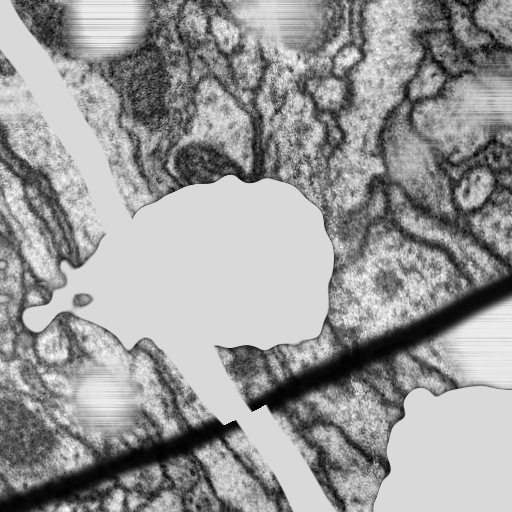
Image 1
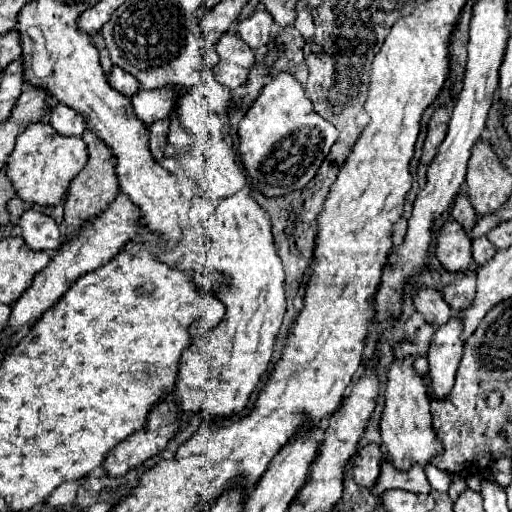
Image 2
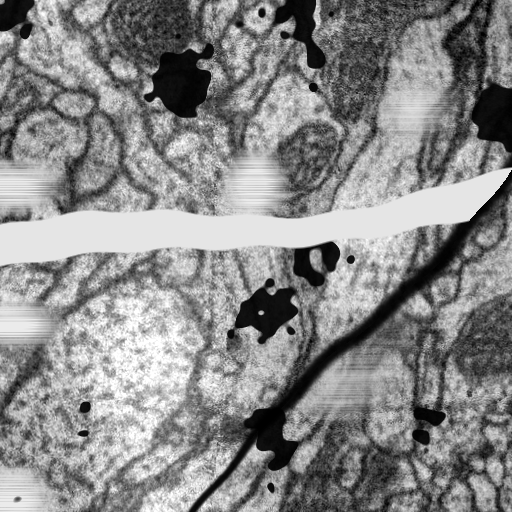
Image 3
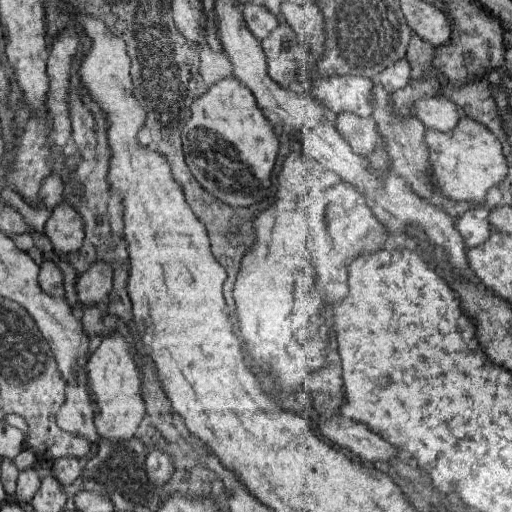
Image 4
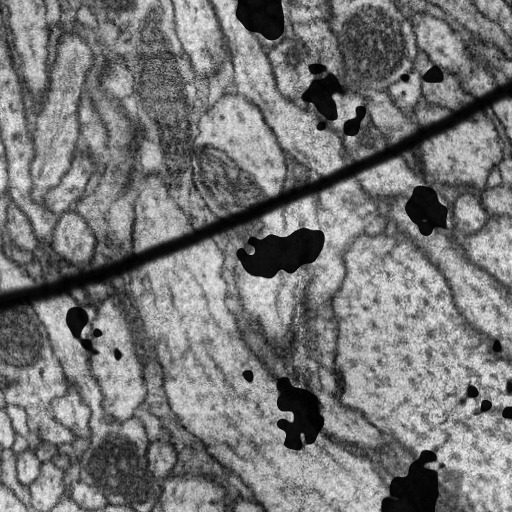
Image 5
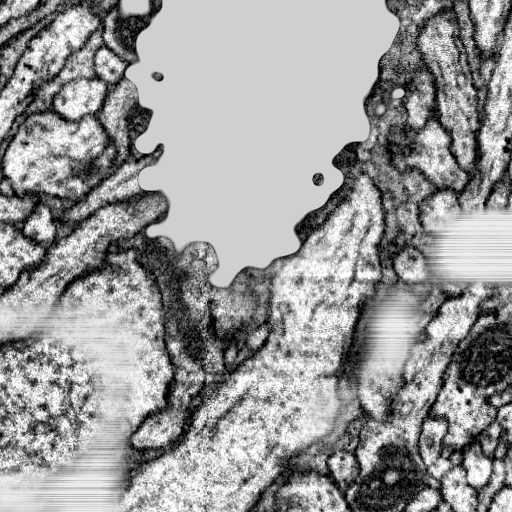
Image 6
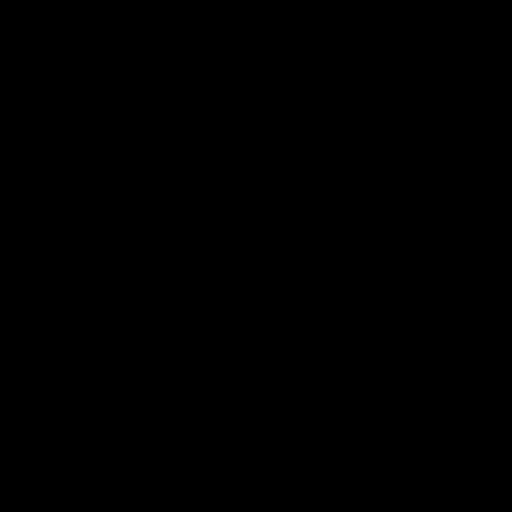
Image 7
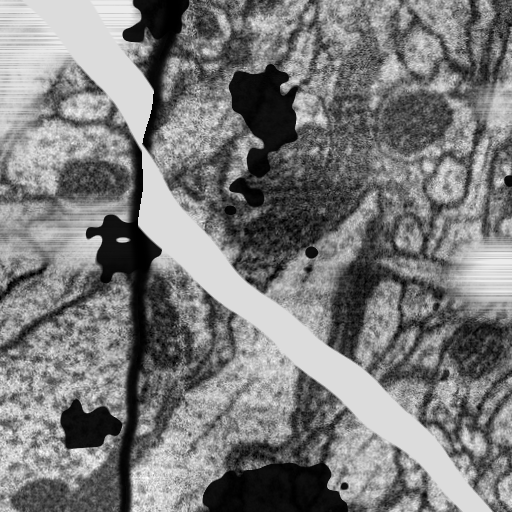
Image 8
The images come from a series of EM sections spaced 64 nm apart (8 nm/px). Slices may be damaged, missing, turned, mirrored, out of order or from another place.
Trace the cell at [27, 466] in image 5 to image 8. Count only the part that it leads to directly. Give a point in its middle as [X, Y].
[472, 437]

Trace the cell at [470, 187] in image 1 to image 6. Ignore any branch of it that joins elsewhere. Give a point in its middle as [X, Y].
[41, 227]

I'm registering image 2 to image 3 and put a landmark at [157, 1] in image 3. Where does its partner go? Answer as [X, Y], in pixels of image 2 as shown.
[153, 8]

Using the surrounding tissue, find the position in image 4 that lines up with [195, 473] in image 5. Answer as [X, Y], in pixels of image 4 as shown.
[198, 481]

